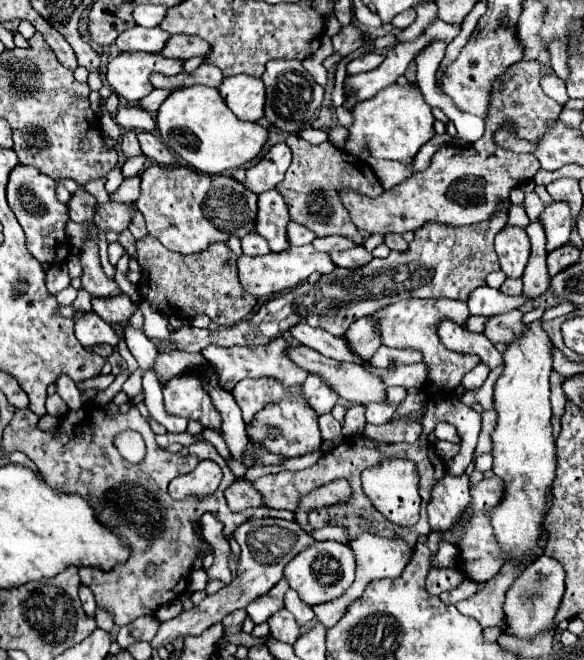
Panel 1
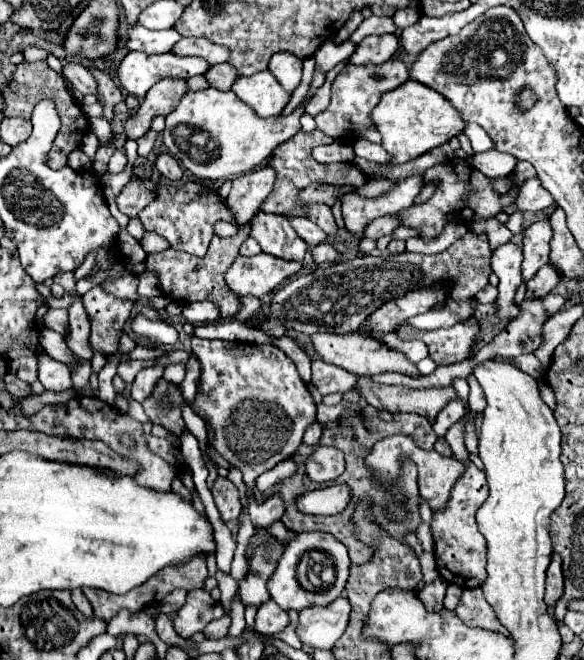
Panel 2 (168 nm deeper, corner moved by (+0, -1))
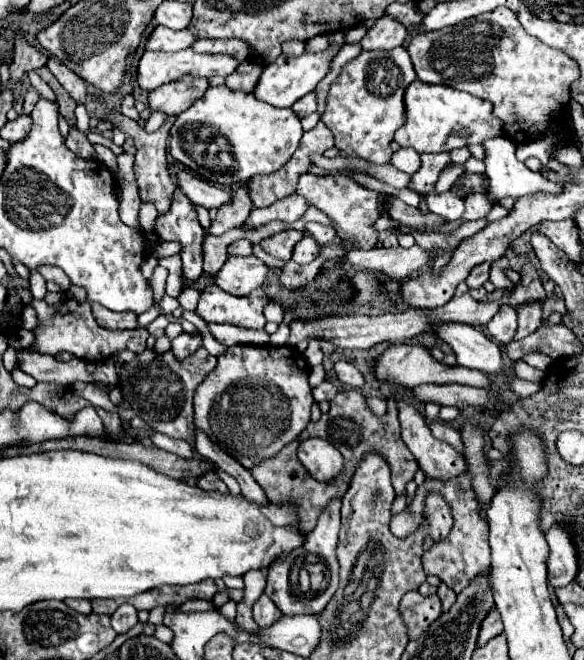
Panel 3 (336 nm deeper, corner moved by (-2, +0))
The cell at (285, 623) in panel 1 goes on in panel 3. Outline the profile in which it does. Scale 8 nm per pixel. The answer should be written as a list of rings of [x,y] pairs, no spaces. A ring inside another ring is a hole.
[[[263,593],[257,603],[253,605],[253,619],[259,627],[269,627],[273,625],[273,621],[277,621],[281,617],[281,611],[273,605],[273,601]]]

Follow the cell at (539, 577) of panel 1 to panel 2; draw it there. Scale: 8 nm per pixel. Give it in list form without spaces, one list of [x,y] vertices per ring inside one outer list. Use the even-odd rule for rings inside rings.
[[[553,556],[549,568],[547,568],[547,590],[545,590],[545,604],[555,606],[555,602],[563,594],[563,574],[561,574],[561,562]]]

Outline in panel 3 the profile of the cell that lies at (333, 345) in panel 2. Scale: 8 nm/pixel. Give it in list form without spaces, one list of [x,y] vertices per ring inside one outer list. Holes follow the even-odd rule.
[[[391,345],[387,351],[381,353],[377,367],[375,367],[375,375],[381,381],[391,381],[391,383],[399,383],[405,387],[419,387],[425,383],[433,383],[433,385],[449,385],[449,383],[459,383],[459,385],[471,385],[471,387],[491,387],[493,379],[487,377],[485,373],[477,371],[477,369],[469,369],[463,365],[455,365],[449,367],[445,363],[439,363],[431,357],[429,349],[421,347],[421,345]]]

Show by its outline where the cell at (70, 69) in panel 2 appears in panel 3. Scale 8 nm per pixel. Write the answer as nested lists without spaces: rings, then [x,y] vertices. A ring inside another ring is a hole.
[[[109,113],[103,117],[105,123],[109,123],[111,127],[121,127],[125,135],[131,135],[133,141],[135,141],[135,147],[137,147],[137,153],[135,153],[135,175],[137,175],[137,185],[139,185],[139,195],[143,201],[151,201],[155,203],[157,207],[157,213],[163,215],[169,205],[171,205],[171,199],[173,199],[173,191],[177,187],[177,183],[173,181],[173,177],[169,175],[169,167],[167,167],[167,157],[165,157],[165,149],[167,149],[167,137],[169,137],[169,131],[173,127],[177,117],[167,117],[165,119],[165,125],[161,125],[155,133],[145,133],[137,121],[133,119],[125,119],[121,113]]]

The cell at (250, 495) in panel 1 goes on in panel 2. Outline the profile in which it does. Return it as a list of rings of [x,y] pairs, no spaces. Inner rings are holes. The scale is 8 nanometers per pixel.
[[[217,476],[211,492],[213,492],[215,504],[221,512],[221,518],[225,522],[237,520],[239,514],[241,514],[241,494],[239,494],[239,490],[227,478]]]

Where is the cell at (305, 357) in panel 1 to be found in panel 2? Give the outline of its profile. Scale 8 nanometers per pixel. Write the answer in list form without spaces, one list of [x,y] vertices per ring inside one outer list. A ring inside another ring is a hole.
[[[357,376],[355,392],[377,410],[387,412],[415,412],[427,420],[435,420],[441,408],[457,394],[453,388],[427,388],[413,390],[405,386],[385,386],[373,382],[369,376]]]

